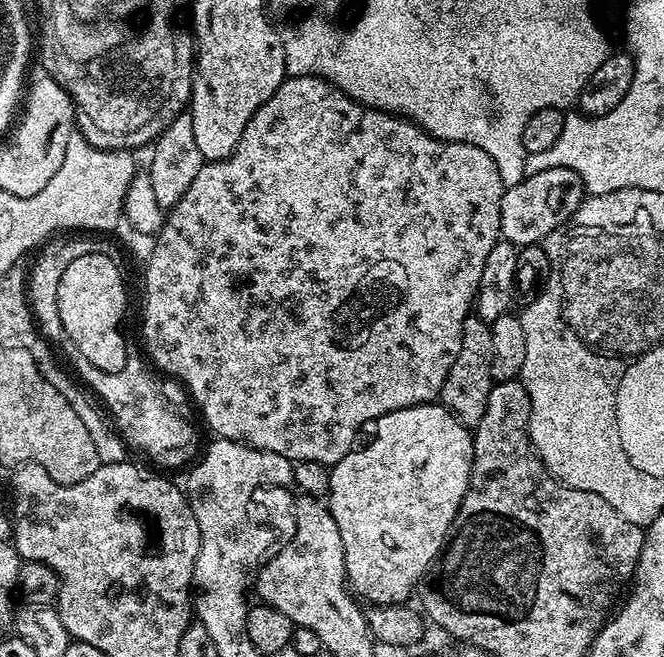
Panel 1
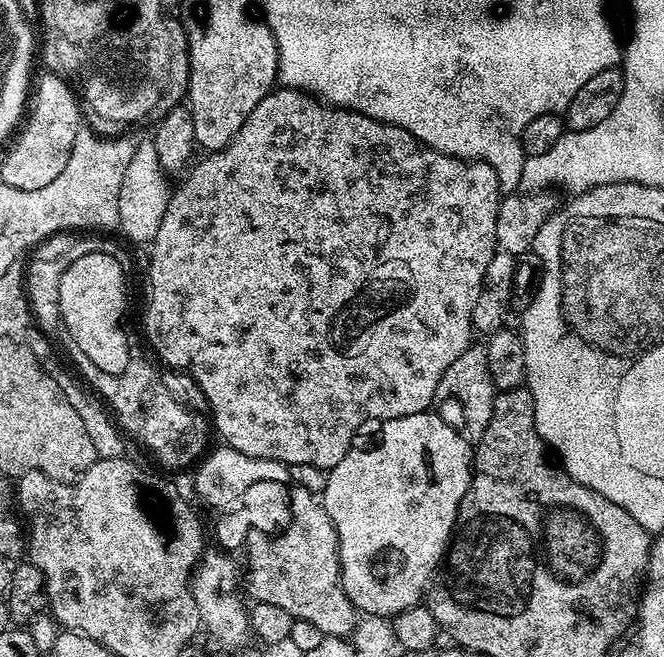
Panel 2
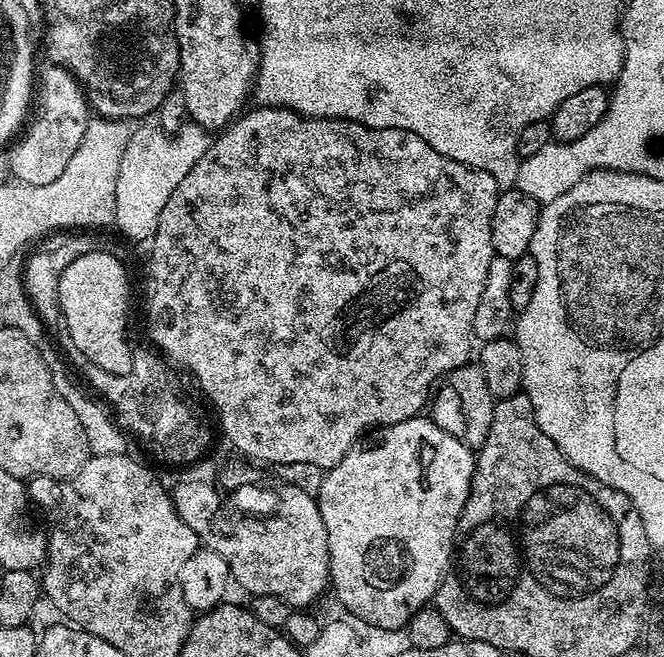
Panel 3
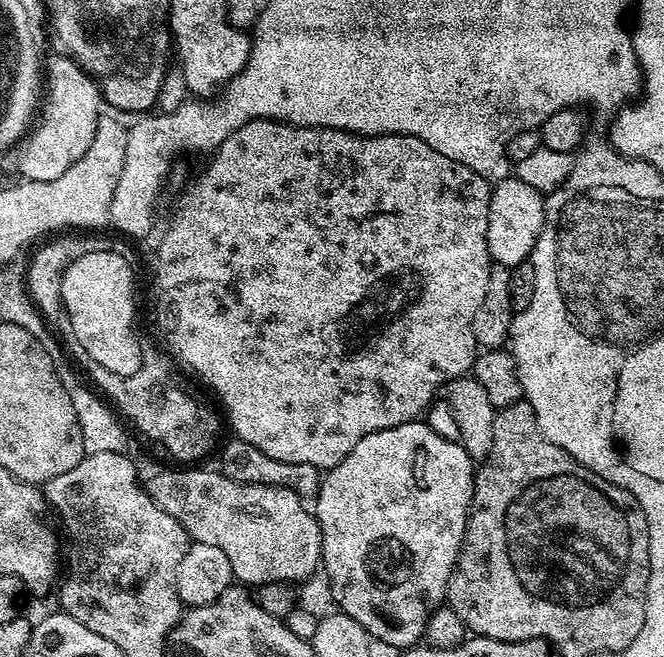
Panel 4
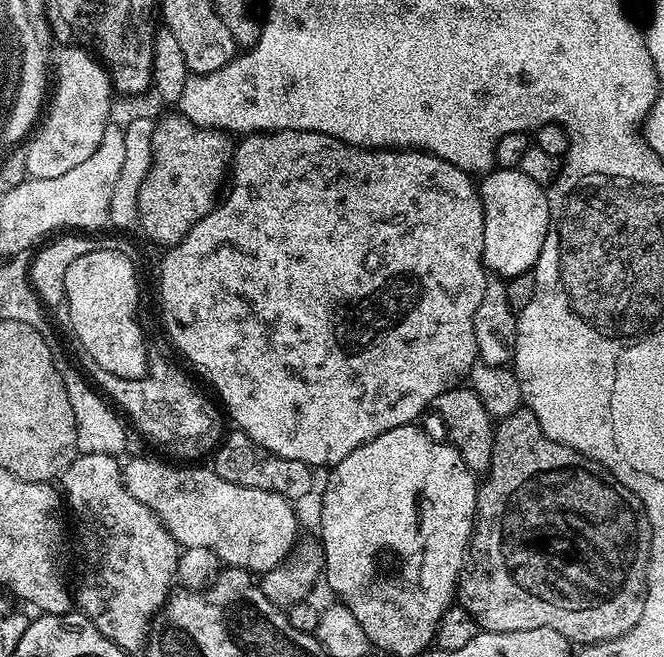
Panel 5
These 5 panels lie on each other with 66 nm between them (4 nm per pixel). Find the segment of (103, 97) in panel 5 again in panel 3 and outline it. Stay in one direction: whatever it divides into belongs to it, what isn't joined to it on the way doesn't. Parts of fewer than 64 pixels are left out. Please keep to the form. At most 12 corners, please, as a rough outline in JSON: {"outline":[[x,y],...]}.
{"outline":[[41,67],[32,135],[13,143],[11,179],[46,186],[90,119],[65,68]]}

